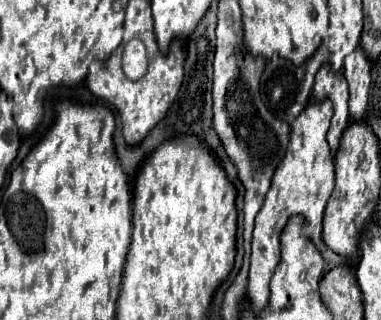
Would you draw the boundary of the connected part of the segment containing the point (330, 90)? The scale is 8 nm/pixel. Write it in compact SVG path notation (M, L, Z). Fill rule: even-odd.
M324 64L318 74L316 74L316 82L314 82L314 100L330 100L334 104L334 116L332 116L332 124L328 130L328 144L330 144L330 152L336 154L338 144L340 144L340 136L344 132L344 128L350 124L350 114L348 114L348 82L344 80L342 72L332 72L332 68L328 64Z

